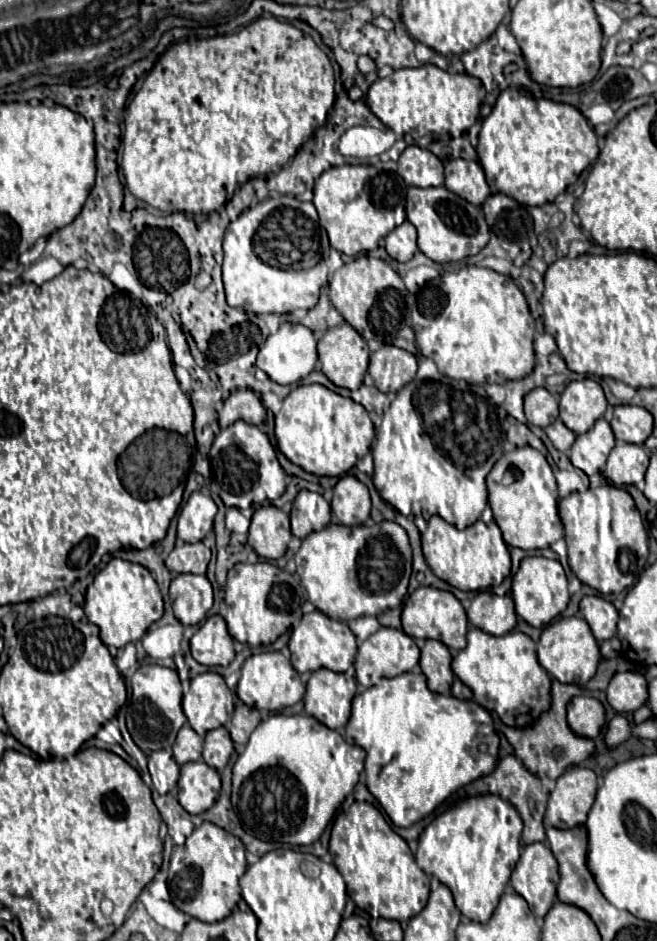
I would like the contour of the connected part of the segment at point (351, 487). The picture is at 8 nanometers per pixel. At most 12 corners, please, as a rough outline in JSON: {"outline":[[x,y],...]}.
{"outline":[[353,475],[333,489],[331,509],[341,525],[369,519],[367,487]]}

